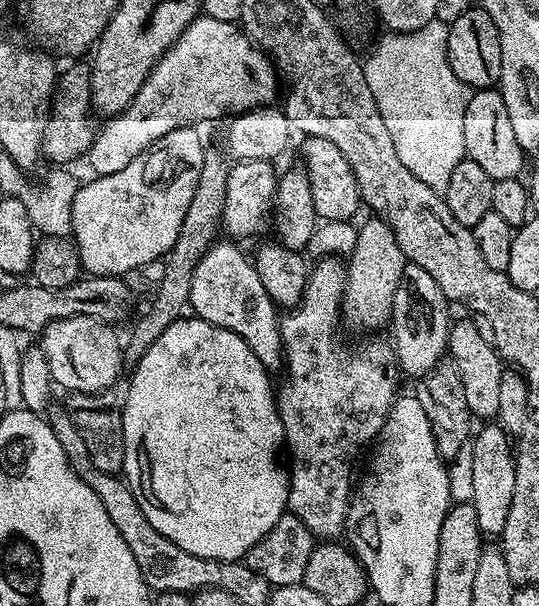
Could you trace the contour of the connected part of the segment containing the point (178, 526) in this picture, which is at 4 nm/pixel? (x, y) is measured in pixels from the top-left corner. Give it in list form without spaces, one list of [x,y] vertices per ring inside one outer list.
[[[181,318],[168,326],[150,350],[142,356],[131,371],[132,381],[128,384],[128,397],[122,400],[124,414],[124,470],[123,479],[134,494],[146,522],[158,530],[174,546],[186,550],[203,560],[230,560],[240,562],[247,557],[248,551],[267,534],[285,515],[288,507],[288,478],[282,467],[282,445],[284,444],[284,427],[280,421],[280,411],[276,409],[276,392],[274,380],[268,369],[258,362],[258,354],[230,330],[222,330],[210,322],[199,318]]]

